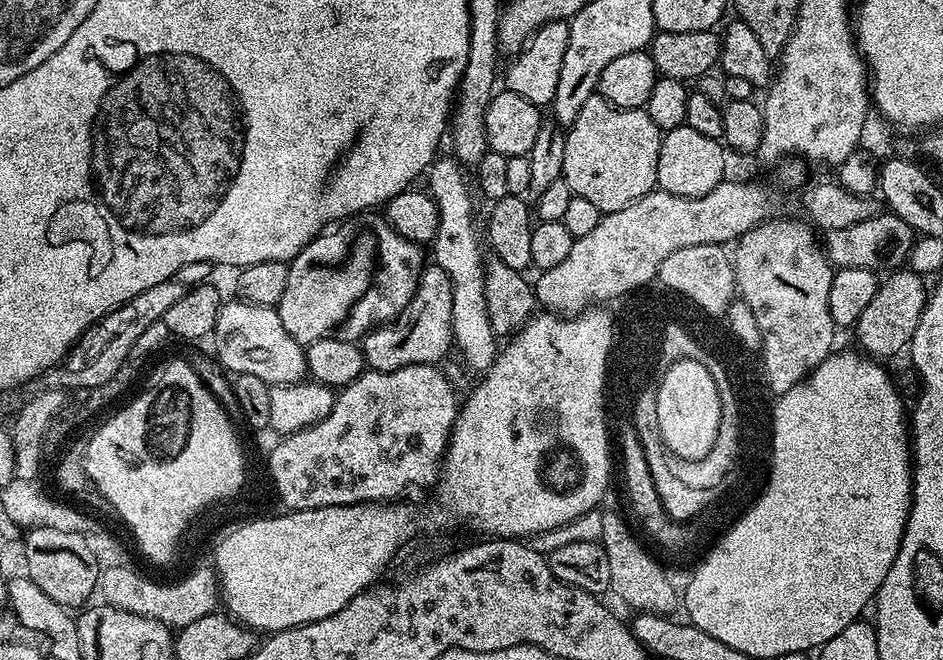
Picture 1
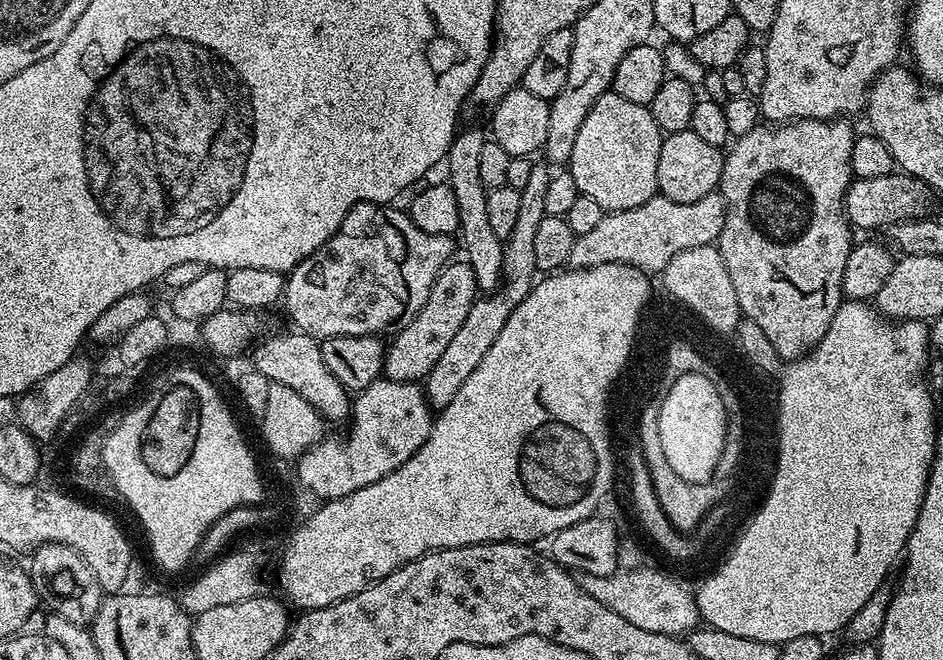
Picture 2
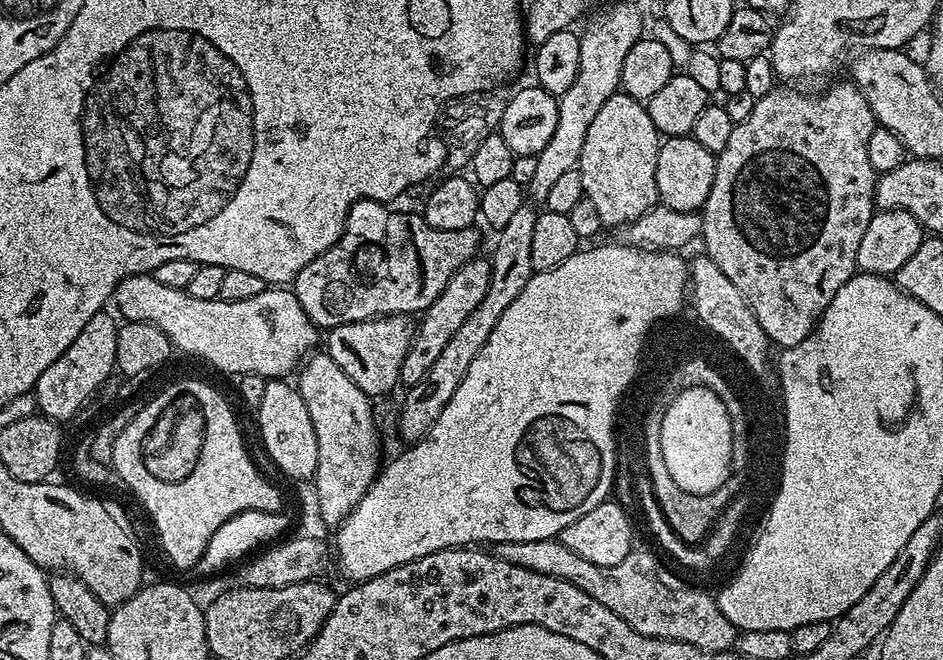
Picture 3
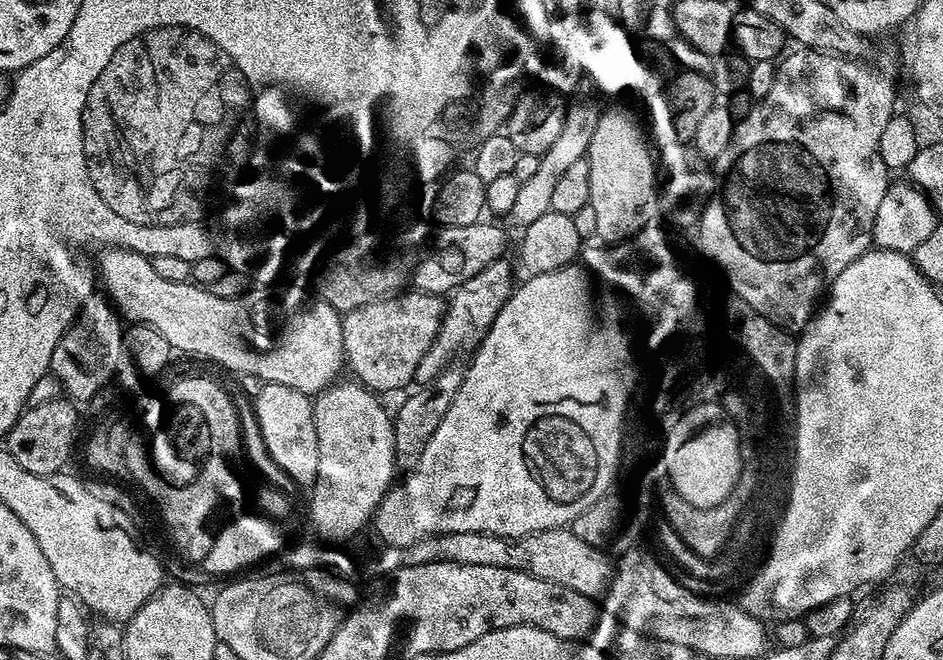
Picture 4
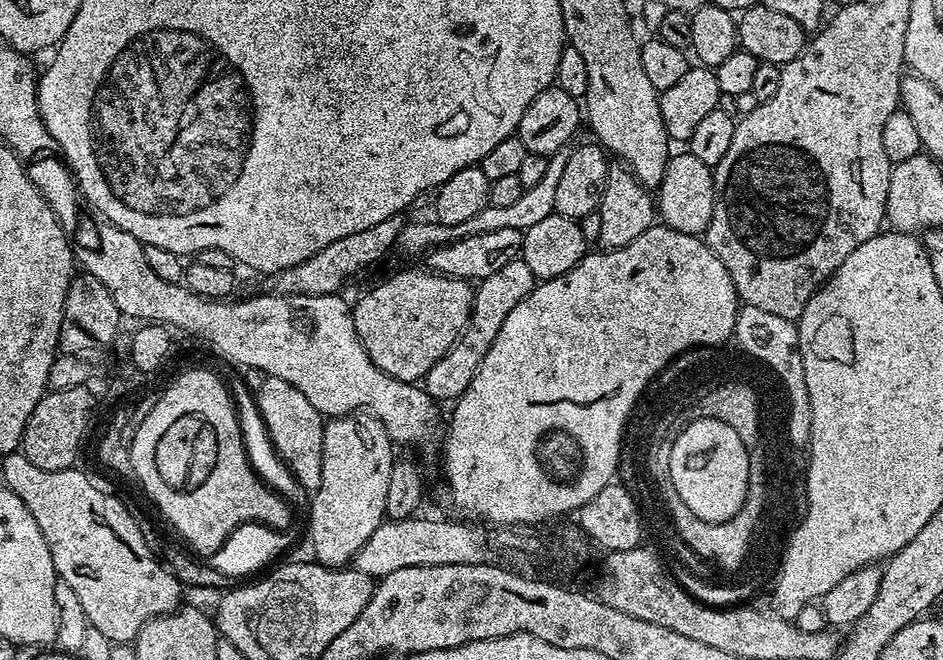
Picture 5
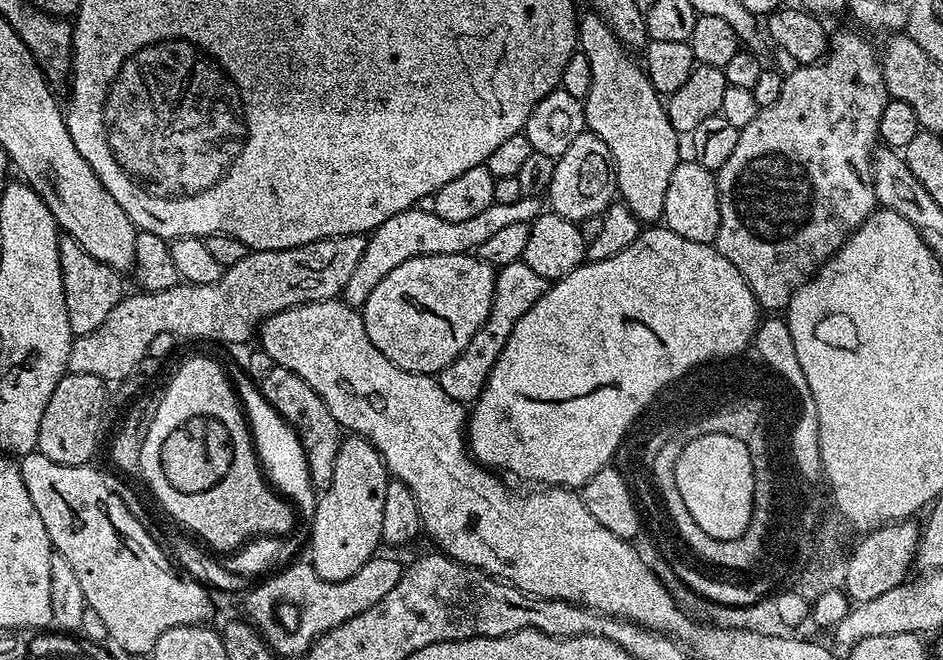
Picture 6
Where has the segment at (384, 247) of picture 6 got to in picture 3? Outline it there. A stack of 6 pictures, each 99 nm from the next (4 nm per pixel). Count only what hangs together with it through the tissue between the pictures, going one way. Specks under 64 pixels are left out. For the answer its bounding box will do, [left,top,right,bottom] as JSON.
[526,4,644,201]

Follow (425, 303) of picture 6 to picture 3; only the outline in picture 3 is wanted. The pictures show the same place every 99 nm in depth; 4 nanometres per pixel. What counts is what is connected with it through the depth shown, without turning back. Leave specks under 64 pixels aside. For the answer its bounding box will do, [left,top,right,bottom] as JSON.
[326,316,414,398]

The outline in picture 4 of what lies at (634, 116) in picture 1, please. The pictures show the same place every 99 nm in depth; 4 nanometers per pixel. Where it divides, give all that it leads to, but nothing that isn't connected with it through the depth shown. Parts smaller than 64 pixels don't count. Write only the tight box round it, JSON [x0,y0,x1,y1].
[586,111,661,245]

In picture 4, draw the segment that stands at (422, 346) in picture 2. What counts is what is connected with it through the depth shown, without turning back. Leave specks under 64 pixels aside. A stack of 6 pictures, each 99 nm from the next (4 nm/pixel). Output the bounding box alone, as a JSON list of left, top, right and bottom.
[415,258,514,386]

